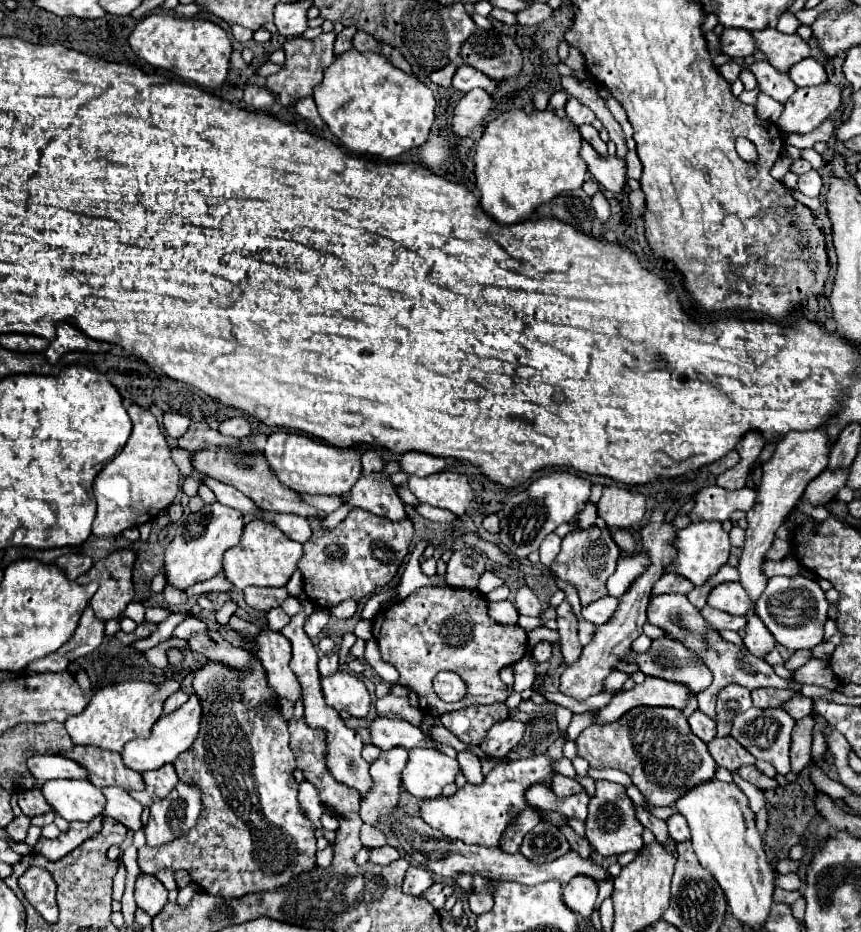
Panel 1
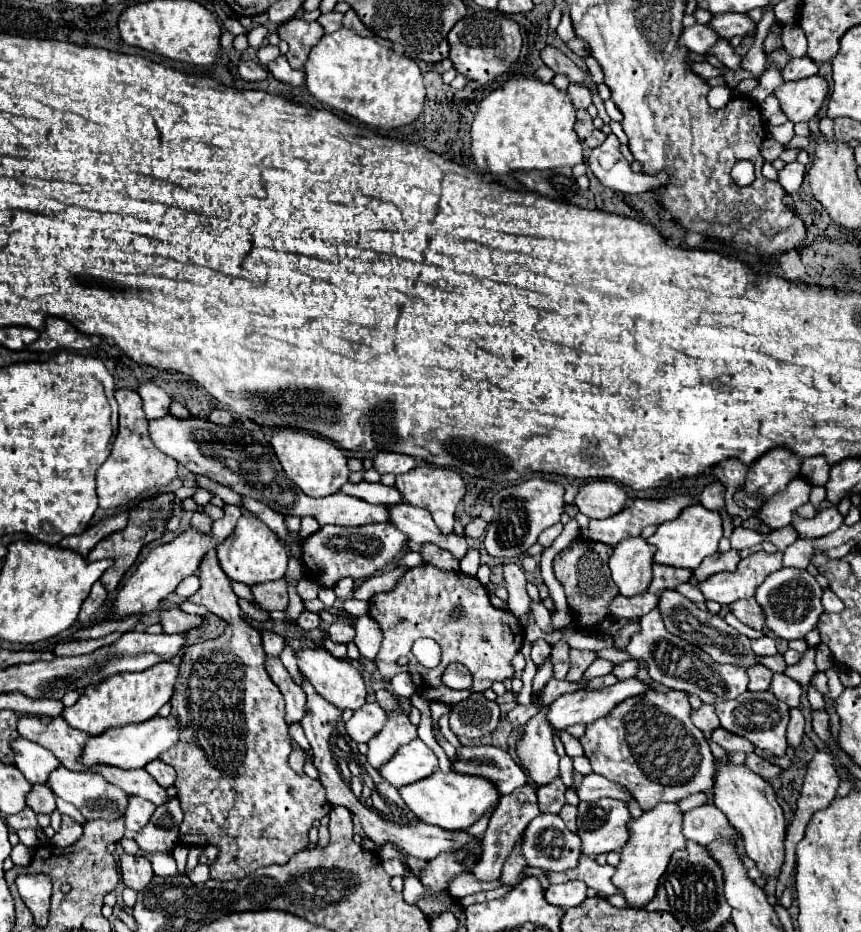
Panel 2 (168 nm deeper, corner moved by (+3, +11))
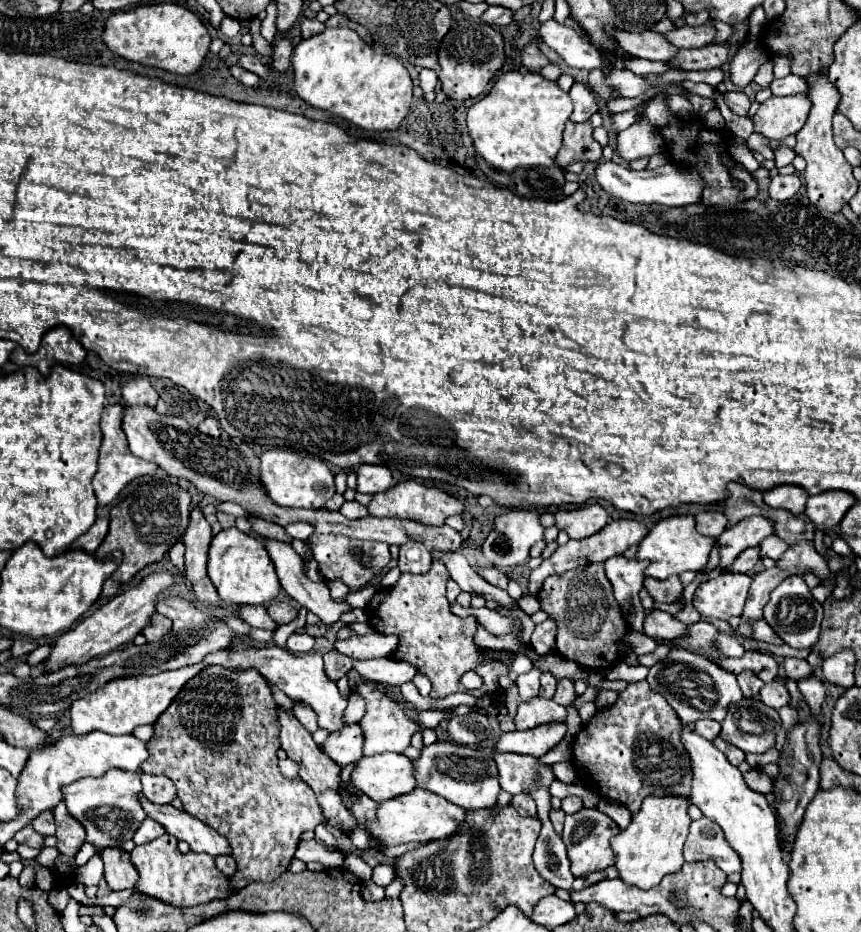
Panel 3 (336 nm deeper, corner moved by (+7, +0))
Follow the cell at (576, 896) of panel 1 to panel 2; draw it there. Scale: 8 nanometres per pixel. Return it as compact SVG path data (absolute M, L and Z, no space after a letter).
M570 880L566 884L552 884L546 890L544 898L552 906L568 910L568 908L574 908L574 906L584 902L584 898L586 898L586 884L580 882L580 880Z

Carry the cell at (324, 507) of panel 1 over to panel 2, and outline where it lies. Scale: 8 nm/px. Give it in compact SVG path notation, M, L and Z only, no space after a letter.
M358 482L358 484L346 484L342 488L342 492L352 494L368 504L396 504L400 502L400 494L398 490L392 490L392 486L384 486L380 482Z

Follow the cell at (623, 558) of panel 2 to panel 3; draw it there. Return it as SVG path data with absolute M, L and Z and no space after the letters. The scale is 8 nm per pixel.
M616 555L606 561L606 577L614 587L614 597L620 603L626 623L634 631L642 631L642 621L646 613L638 597L644 587L646 567L648 567L648 561L626 559L624 555Z

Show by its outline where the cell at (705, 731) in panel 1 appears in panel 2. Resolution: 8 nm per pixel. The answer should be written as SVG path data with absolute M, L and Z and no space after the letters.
M702 704L698 710L692 712L692 722L694 722L706 736L710 736L712 730L720 728L720 720L716 718L714 706L708 706L708 704Z

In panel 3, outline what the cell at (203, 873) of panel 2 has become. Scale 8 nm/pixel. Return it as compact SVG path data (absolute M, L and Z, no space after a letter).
M168 833L164 837L158 837L156 841L150 841L148 845L134 847L130 857L140 873L136 891L162 899L170 905L198 905L198 903L208 903L212 899L228 897L228 893L232 893L228 877L216 869L214 857L206 853L182 855L178 851L178 839Z

